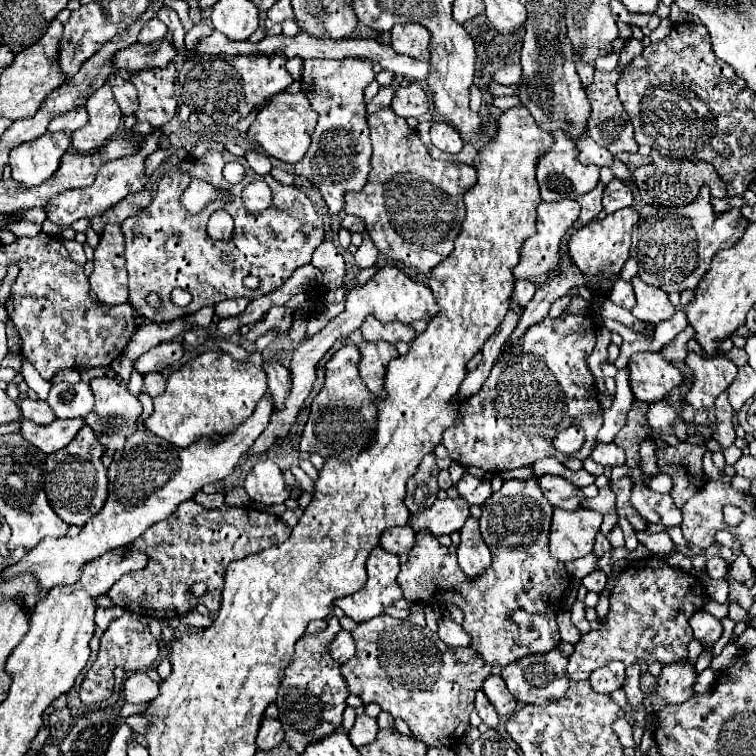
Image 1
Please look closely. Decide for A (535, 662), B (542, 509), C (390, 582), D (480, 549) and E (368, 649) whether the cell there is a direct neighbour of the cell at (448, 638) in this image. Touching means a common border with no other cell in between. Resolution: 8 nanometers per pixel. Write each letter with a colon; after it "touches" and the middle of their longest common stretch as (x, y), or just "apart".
A: apart
B: touches (466, 632)
C: apart
D: apart
E: touches (447, 643)

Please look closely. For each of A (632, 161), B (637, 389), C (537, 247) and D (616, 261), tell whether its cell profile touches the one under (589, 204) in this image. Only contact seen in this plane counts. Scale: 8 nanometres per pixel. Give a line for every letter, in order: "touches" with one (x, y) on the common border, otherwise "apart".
A: apart
B: apart
C: touches (580, 211)
D: touches (587, 223)

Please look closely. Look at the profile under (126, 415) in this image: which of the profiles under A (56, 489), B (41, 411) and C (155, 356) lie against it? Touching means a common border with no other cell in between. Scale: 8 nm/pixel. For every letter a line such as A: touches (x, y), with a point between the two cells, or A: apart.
A: touches (95, 436)
B: apart
C: apart

